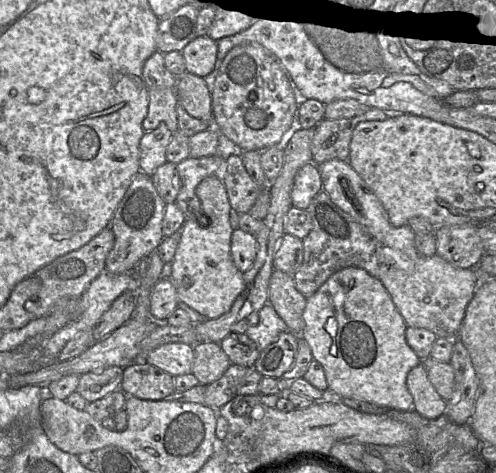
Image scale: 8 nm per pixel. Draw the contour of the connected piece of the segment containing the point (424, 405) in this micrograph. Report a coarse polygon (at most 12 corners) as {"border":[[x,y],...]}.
{"border":[[421,362],[408,372],[406,385],[414,410],[436,419],[447,402],[429,381]]}

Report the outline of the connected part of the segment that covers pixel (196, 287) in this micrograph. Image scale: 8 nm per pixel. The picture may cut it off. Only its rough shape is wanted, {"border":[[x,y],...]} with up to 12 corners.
{"border":[[224,182],[195,192],[207,227],[185,219],[171,262],[179,303],[204,319],[245,288],[231,257],[238,228]]}

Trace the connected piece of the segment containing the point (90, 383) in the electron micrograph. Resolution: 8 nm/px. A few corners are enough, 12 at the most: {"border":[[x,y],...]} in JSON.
{"border":[[122,367],[82,374],[76,391],[95,402],[120,389]]}

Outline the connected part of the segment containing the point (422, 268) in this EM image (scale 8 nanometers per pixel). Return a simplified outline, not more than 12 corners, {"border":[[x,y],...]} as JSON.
{"border":[[349,162],[318,168],[332,202],[381,246],[377,279],[406,325],[457,338],[479,286],[391,225]]}

